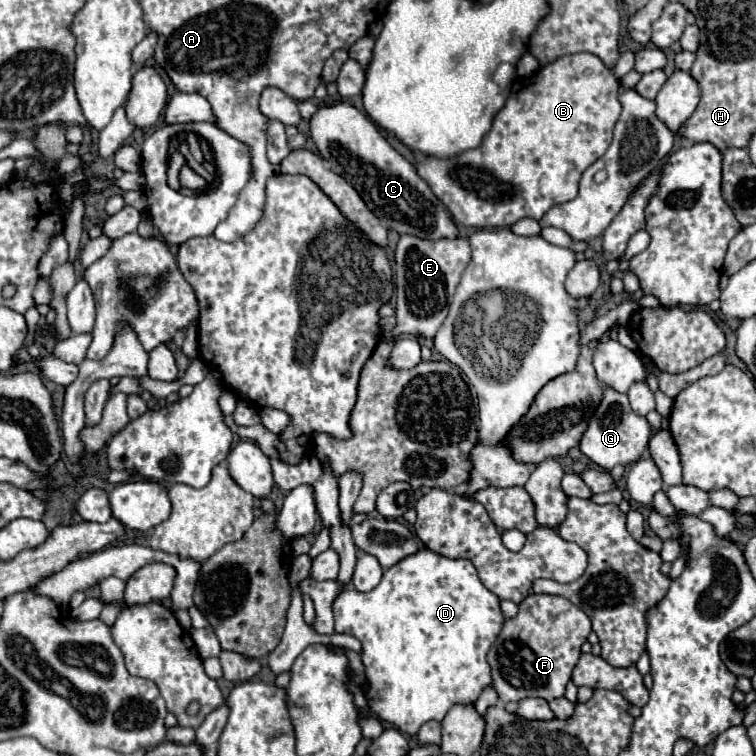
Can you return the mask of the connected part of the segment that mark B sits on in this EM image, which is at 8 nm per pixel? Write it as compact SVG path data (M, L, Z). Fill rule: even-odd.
M591 53L559 57L541 67L529 85L507 97L505 107L495 115L491 131L477 149L447 159L425 157L415 165L417 175L451 211L453 219L465 227L503 229L523 217L539 221L553 205L575 199L581 173L611 145L611 133L621 113L617 89L619 85L613 71L607 69L599 57Z

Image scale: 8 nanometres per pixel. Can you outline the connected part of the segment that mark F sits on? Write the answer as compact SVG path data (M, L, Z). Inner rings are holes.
M529 595L523 599L519 603L519 613L513 619L505 619L487 655L493 689L499 699L509 703L525 697L541 697L547 701L563 697L571 671L579 661L581 645L587 641L589 633L589 617L569 599L557 595Z

